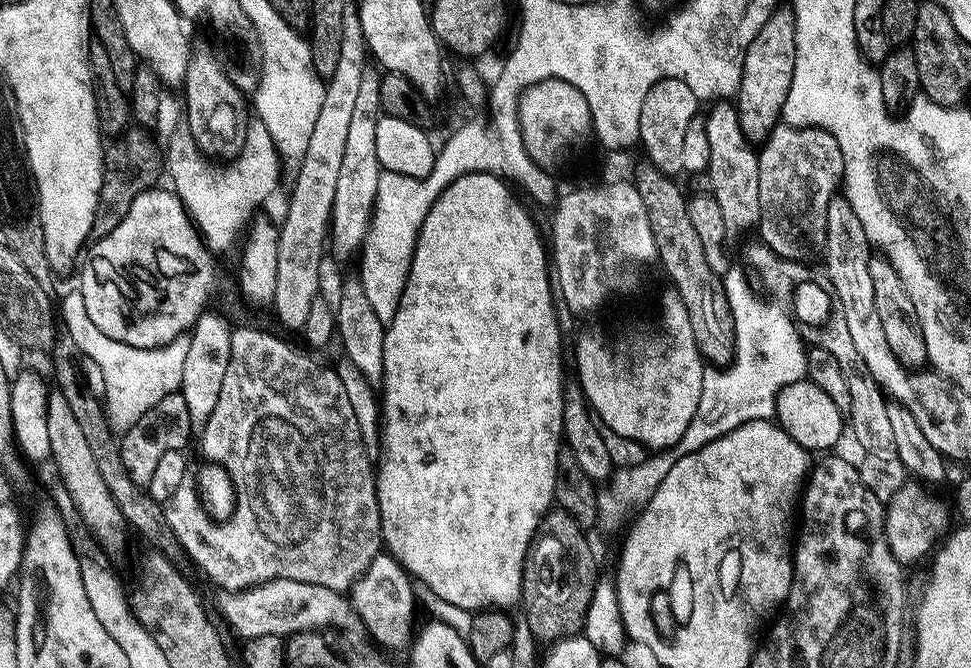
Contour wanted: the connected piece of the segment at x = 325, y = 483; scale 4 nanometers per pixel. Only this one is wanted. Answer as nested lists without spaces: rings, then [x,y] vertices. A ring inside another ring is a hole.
[[[233,327],[230,338],[230,360],[226,366],[226,376],[222,378],[222,390],[218,393],[218,406],[214,406],[214,414],[202,426],[204,432],[200,436],[200,448],[204,451],[205,461],[220,464],[225,468],[234,486],[242,486],[240,476],[266,476],[268,484],[298,484],[298,512],[300,512],[300,566],[296,566],[294,580],[306,582],[308,585],[326,586],[341,594],[347,593],[352,585],[360,579],[360,575],[367,570],[370,562],[381,555],[382,541],[380,539],[380,507],[376,501],[376,474],[374,460],[363,444],[363,436],[359,432],[358,420],[354,416],[350,398],[347,397],[349,388],[344,385],[341,373],[330,368],[323,368],[316,360],[307,356],[307,351],[299,352],[292,344],[262,332],[258,328]]]

